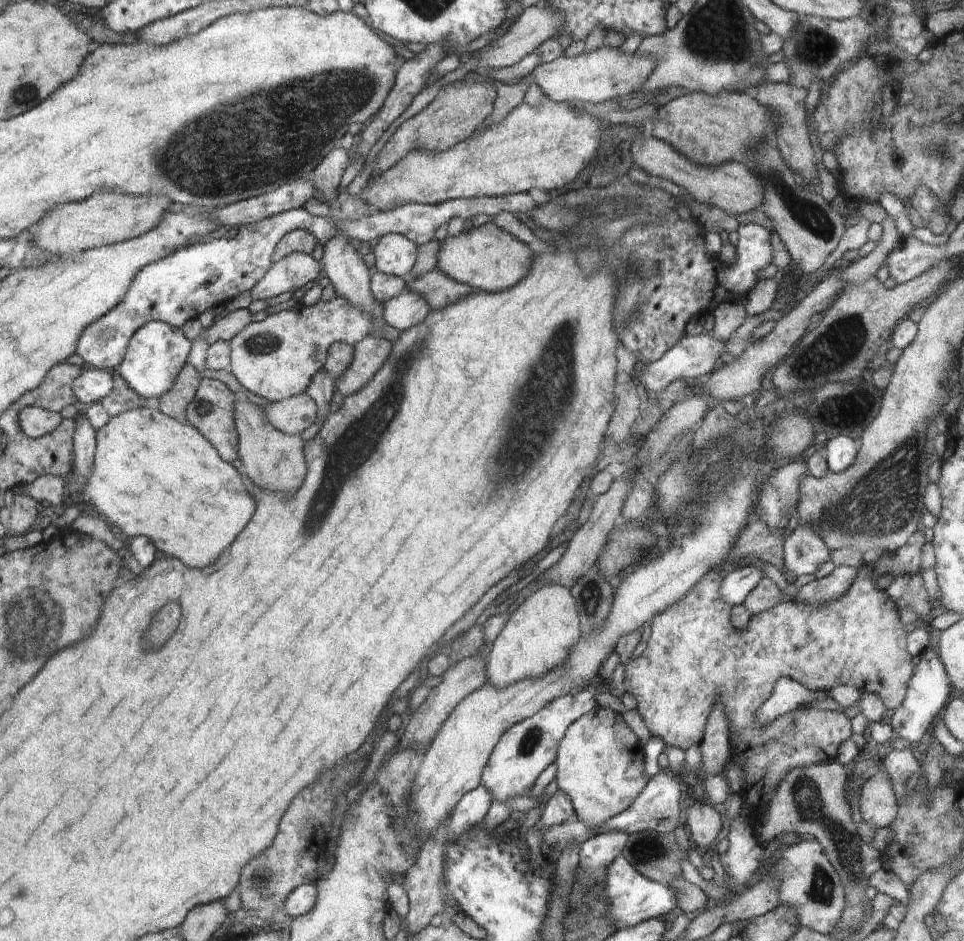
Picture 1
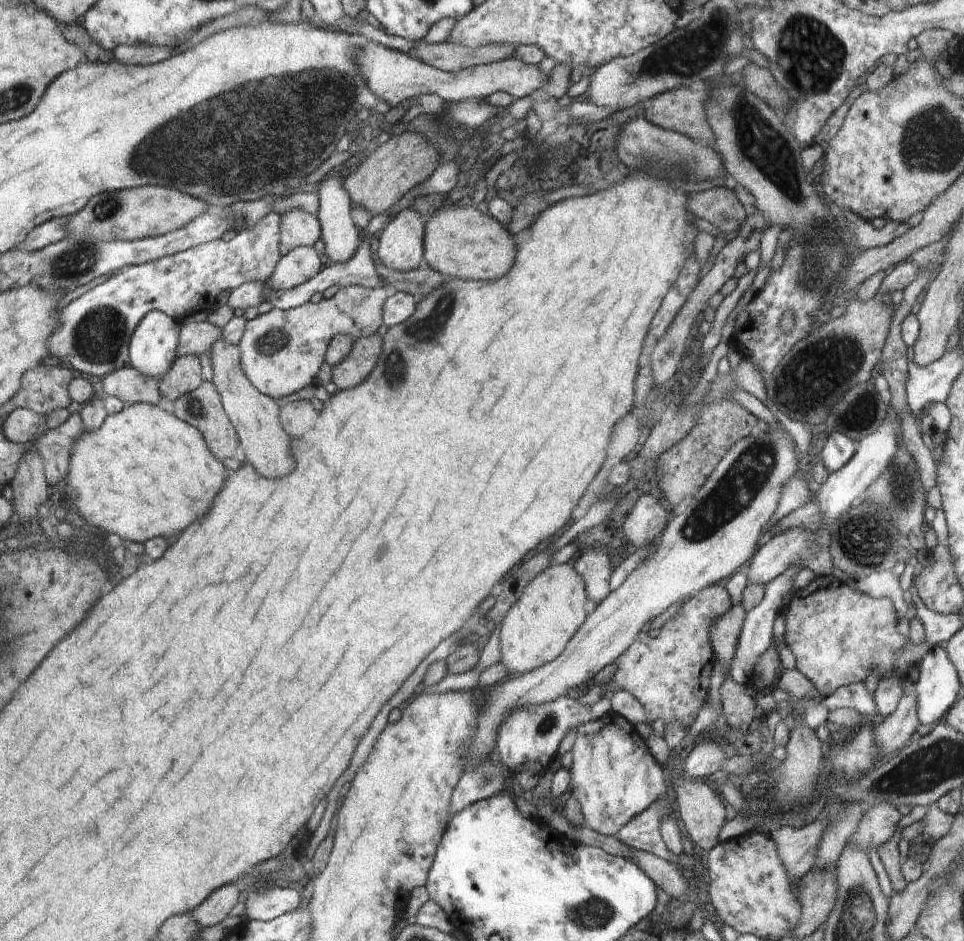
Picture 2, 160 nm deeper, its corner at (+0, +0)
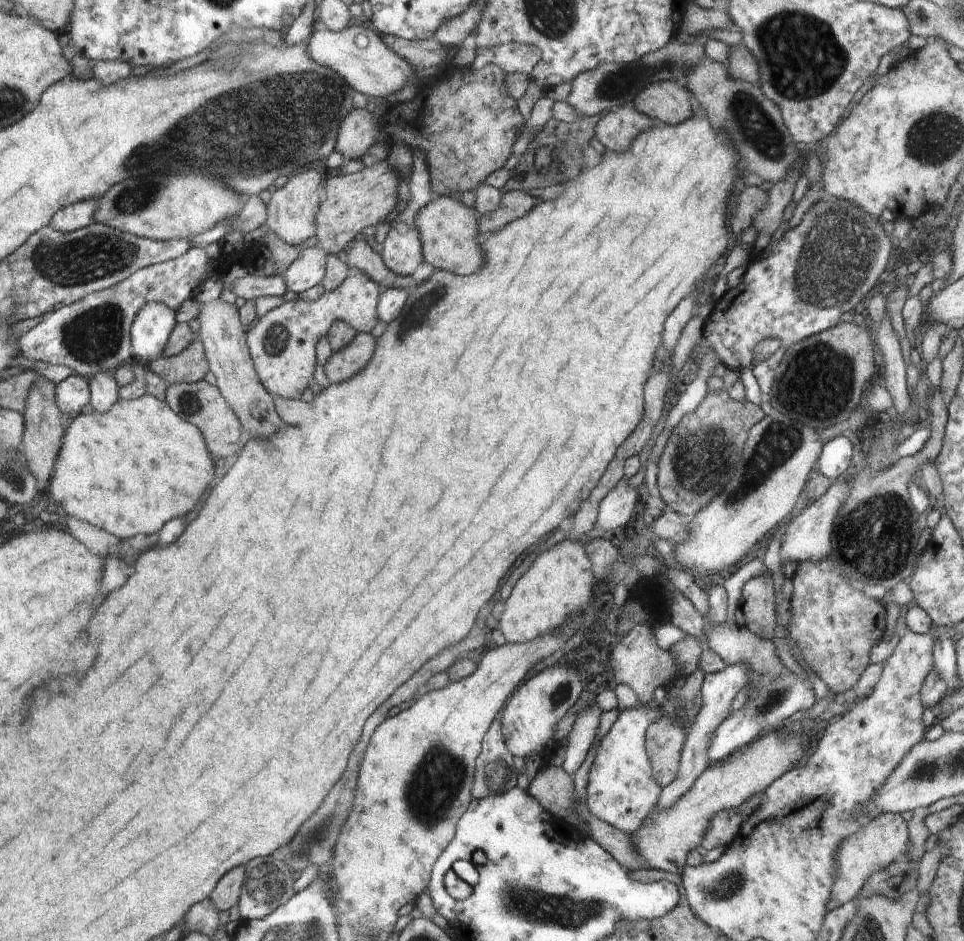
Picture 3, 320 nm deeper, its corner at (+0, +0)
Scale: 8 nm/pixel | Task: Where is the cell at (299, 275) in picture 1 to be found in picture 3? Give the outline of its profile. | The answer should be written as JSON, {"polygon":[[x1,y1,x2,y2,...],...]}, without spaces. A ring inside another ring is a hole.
{"polygon":[[318,246,305,250,299,249,299,251,298,258,288,266,282,275,290,296,297,296,308,288,320,284,325,275,327,252]]}

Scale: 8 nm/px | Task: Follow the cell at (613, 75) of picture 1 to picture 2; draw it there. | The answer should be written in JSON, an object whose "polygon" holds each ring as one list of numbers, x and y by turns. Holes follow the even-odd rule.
{"polygon":[[368,40,365,48,357,54,357,66,364,71,369,89,390,108,400,106,408,98,433,92,448,103,468,99,484,100,487,96,500,91,507,92,518,99,542,88,550,76,541,73,538,65,526,64,514,58,476,65,455,72,441,71,410,54,391,49,372,40]]}

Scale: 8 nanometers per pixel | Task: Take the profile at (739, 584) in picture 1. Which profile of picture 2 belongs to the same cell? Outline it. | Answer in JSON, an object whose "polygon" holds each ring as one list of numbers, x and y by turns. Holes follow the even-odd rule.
{"polygon":[[804,527,793,528,784,531,768,540,756,554,753,561,750,562,750,568,746,571,748,574,748,583,764,583,771,581,792,565,797,563,803,568,810,568,819,580,821,576,830,575,832,572,833,562,831,559,831,546,820,546,815,541,814,531,809,531]]}

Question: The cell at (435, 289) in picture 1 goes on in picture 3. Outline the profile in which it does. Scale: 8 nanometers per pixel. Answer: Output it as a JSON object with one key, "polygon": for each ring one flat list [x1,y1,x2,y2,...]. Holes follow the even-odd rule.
{"polygon":[[364,238,356,239,341,254,348,266,358,268,360,272,369,275,374,282,380,284,383,289,390,287,406,288,408,290,417,287,420,283,412,275,399,275,393,273,385,264,381,254,375,253]]}

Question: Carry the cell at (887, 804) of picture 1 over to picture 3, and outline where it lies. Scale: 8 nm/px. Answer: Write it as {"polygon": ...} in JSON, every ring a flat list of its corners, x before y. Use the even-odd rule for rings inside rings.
{"polygon":[[881,813,872,818,866,826,860,827,852,836,842,841,836,854,839,874,831,888,828,910,842,906,851,901,875,872,885,869,894,861,907,854,909,845,909,828,898,813]]}

